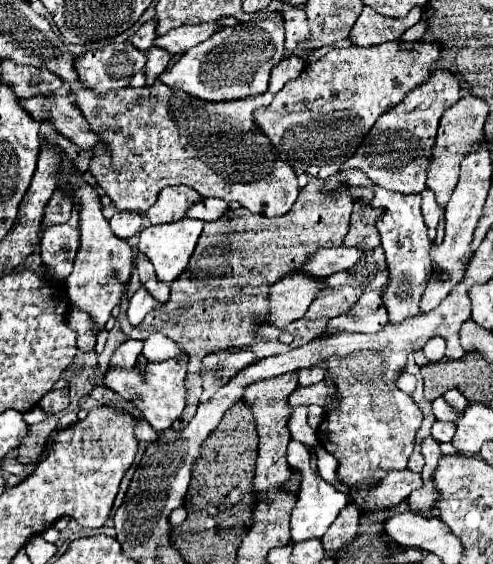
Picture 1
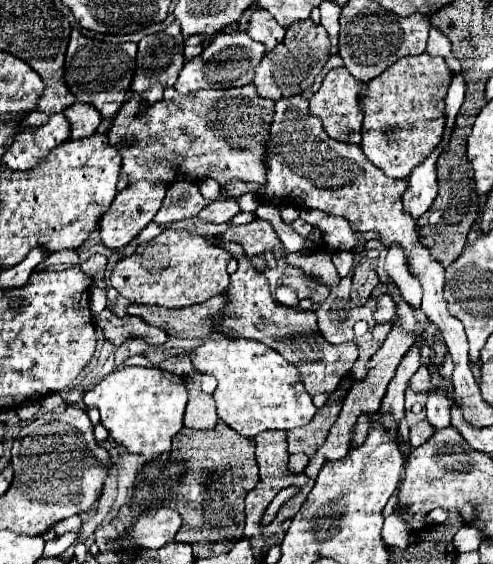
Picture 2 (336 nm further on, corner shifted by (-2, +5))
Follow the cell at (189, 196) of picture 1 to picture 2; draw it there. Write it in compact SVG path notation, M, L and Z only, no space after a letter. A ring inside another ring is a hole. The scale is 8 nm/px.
M226 199L226 201L212 201L208 203L200 213L198 217L202 221L208 221L208 223L226 223L228 219L232 219L236 213L240 213L238 205L234 199Z

